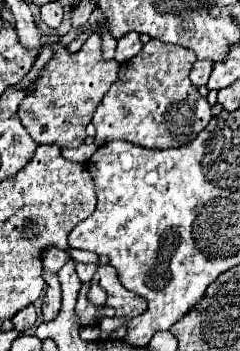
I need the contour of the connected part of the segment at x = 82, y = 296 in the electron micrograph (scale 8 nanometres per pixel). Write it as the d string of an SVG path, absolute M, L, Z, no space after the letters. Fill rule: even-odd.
M83 285L81 291L79 291L79 301L77 301L77 309L75 311L77 311L79 319L81 319L81 325L95 325L95 323L99 323L97 313L101 311L101 307L97 307L97 305L87 301L87 291L89 289L85 289L85 285Z

